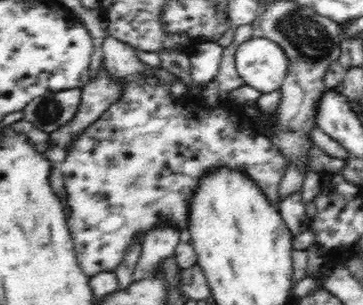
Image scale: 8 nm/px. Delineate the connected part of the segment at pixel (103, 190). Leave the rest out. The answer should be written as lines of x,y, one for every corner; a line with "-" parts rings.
108,35
102,44
102,51
104,69
123,84
123,96
118,98
114,104
111,104
110,108
107,108
100,118
97,118
78,135
78,138
74,140
75,146
67,150
66,160
58,165
64,176
64,186
67,194
66,204
69,206
69,214
67,214
66,222
68,223
68,228
74,241
74,250
76,251
78,265
80,265
80,269
82,269
84,274
93,277
95,274
101,272
114,271
116,266
122,262
126,248
132,244
134,236
140,233
146,234
156,225
170,223
170,225
174,225
176,229
186,229
189,220
190,203
193,200
194,193
198,188
201,178
205,177
206,173
218,167
228,167
246,173
246,175
258,185
258,188
262,189
262,192
268,197
270,203
274,204
282,200
278,195
278,184
280,184
280,180
282,180
286,172
286,159
282,157
282,153
278,151
278,148
274,147
269,137
256,132
254,121
242,113
241,107
232,105
226,101
220,102
214,107
208,107
205,103
202,103
202,96
188,95
185,98
174,100
170,97
172,83
166,83
166,81
160,83
160,81
156,79
155,67
152,67
150,62
144,63
143,60
139,58
139,51
134,49
134,47

